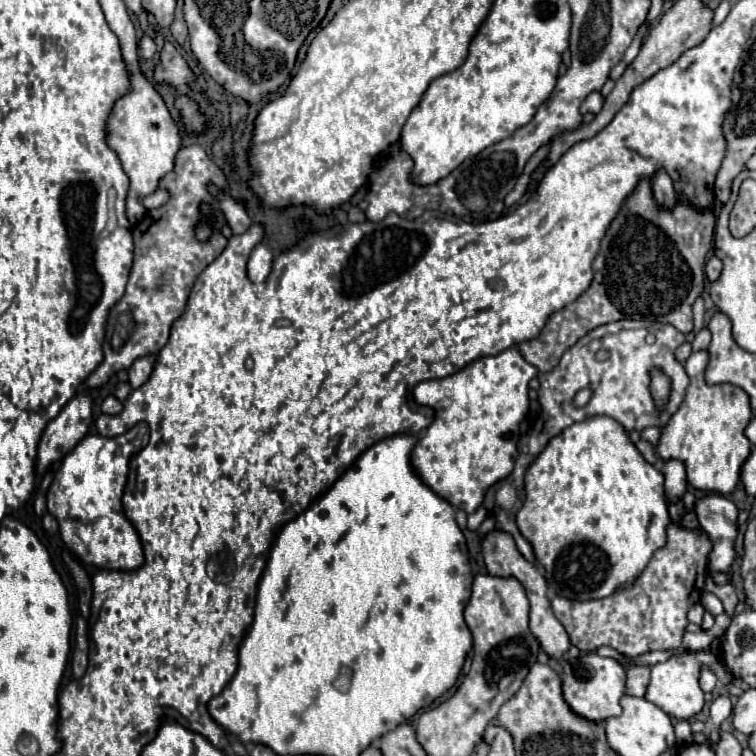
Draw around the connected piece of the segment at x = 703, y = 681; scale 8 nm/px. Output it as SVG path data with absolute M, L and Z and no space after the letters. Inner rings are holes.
M702 666L702 670L700 670L700 688L704 692L712 692L716 684L718 684L718 678L716 678L714 670L710 670L708 666Z

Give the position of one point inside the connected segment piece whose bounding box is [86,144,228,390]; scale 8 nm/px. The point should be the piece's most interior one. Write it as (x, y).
(167, 260)

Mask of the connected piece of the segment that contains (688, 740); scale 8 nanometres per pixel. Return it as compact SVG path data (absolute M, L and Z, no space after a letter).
M684 720L684 722L678 722L678 724L674 726L674 730L676 730L676 740L678 740L680 744L692 744L692 742L694 742L690 724L688 724L686 720Z

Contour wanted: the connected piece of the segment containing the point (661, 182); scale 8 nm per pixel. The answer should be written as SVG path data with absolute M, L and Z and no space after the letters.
M658 168L654 178L652 178L652 190L654 190L654 198L658 200L658 204L666 210L670 210L678 198L676 198L676 190L672 184L672 178L666 174L664 168Z

